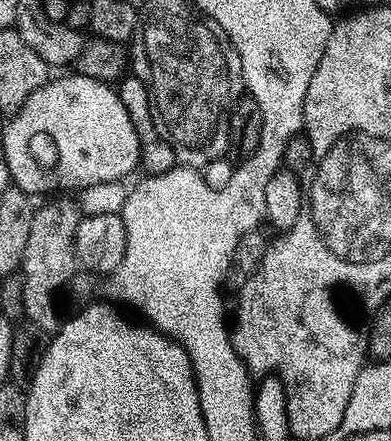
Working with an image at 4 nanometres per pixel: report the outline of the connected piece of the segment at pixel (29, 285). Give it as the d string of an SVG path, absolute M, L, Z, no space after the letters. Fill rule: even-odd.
M55 197L42 207L36 206L33 225L29 228L29 241L25 245L25 257L21 268L23 296L25 297L25 315L41 330L54 333L61 326L59 311L51 300L51 283L62 277L70 277L77 270L75 257L75 234L81 218L80 208L70 203L70 198ZM55 199L55 200L54 200Z

